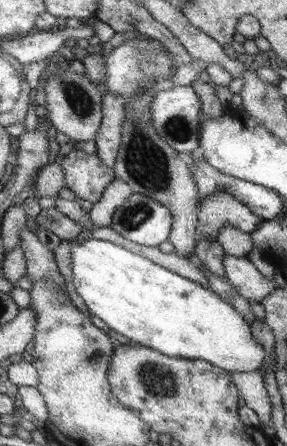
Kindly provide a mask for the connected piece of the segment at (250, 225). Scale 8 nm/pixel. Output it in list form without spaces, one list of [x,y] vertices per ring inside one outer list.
[[[223,191],[202,199],[200,213],[197,235],[204,241],[214,243],[219,236],[219,230],[226,226],[232,226],[244,233],[252,233],[259,228],[259,217],[241,200]]]

